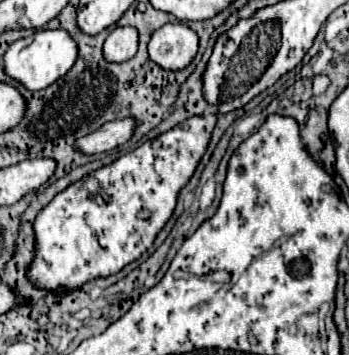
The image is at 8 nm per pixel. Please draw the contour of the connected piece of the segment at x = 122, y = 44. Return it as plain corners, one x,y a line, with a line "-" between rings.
115,27
103,43
103,57
109,63
123,63
133,59
137,53
137,29

